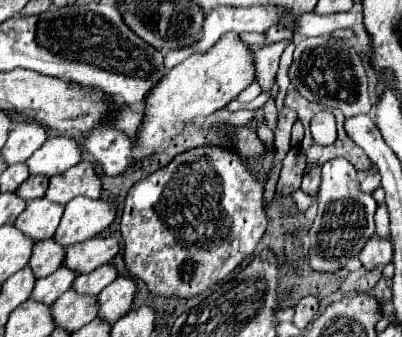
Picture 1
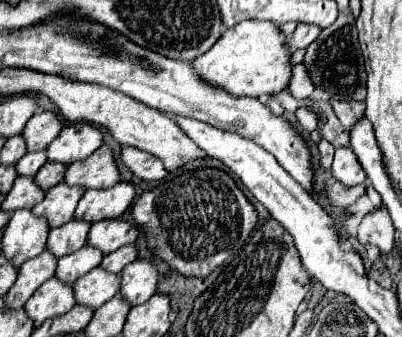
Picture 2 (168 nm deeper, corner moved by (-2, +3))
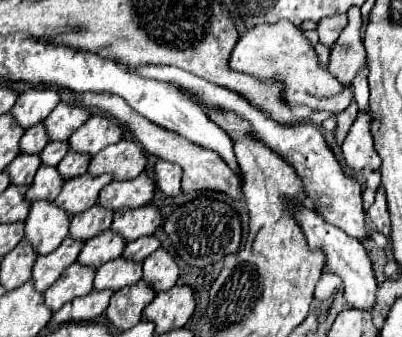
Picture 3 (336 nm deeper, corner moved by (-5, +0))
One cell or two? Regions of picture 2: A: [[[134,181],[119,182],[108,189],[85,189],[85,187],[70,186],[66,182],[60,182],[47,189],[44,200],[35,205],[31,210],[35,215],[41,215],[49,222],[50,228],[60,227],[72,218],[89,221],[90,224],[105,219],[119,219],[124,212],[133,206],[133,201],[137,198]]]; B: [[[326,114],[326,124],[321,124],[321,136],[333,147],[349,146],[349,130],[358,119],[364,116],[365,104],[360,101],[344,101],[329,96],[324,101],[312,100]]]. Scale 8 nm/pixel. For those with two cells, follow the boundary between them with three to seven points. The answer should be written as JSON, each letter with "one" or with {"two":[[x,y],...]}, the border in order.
{"A":{"two":[[86,189],[75,206],[74,217]]},"B":{"two":[[326,99],[334,115],[348,130]]}}

